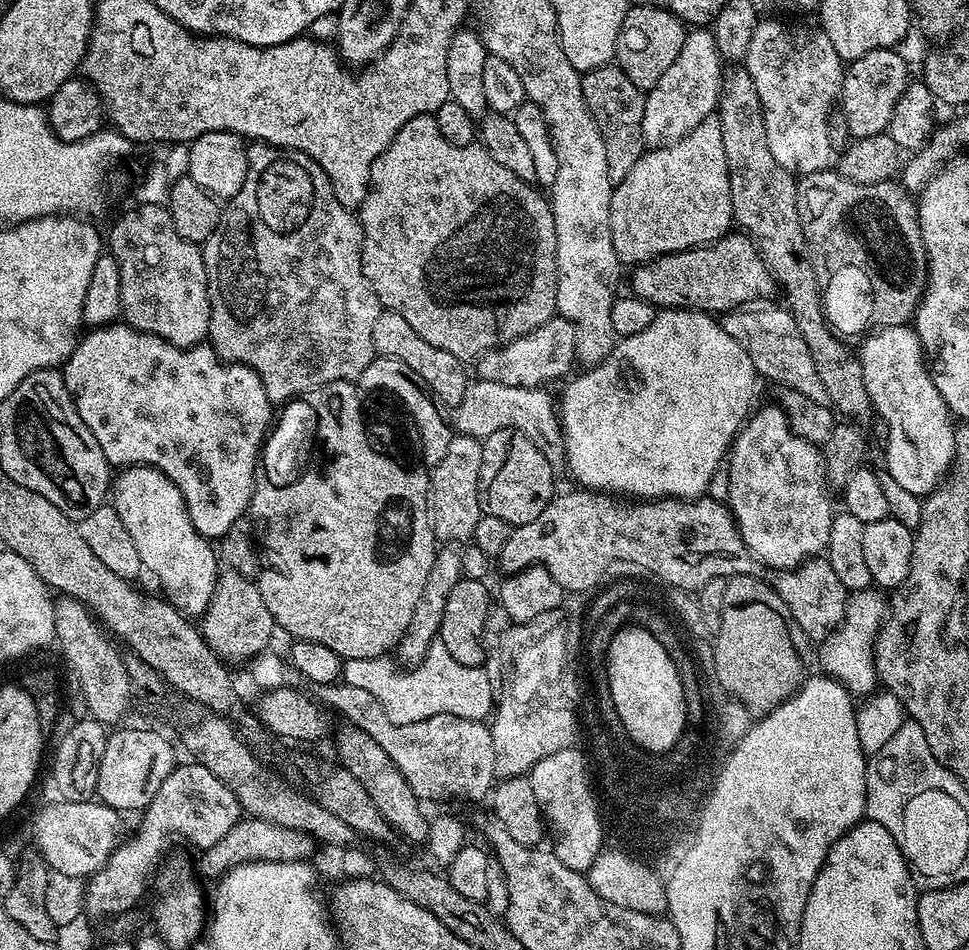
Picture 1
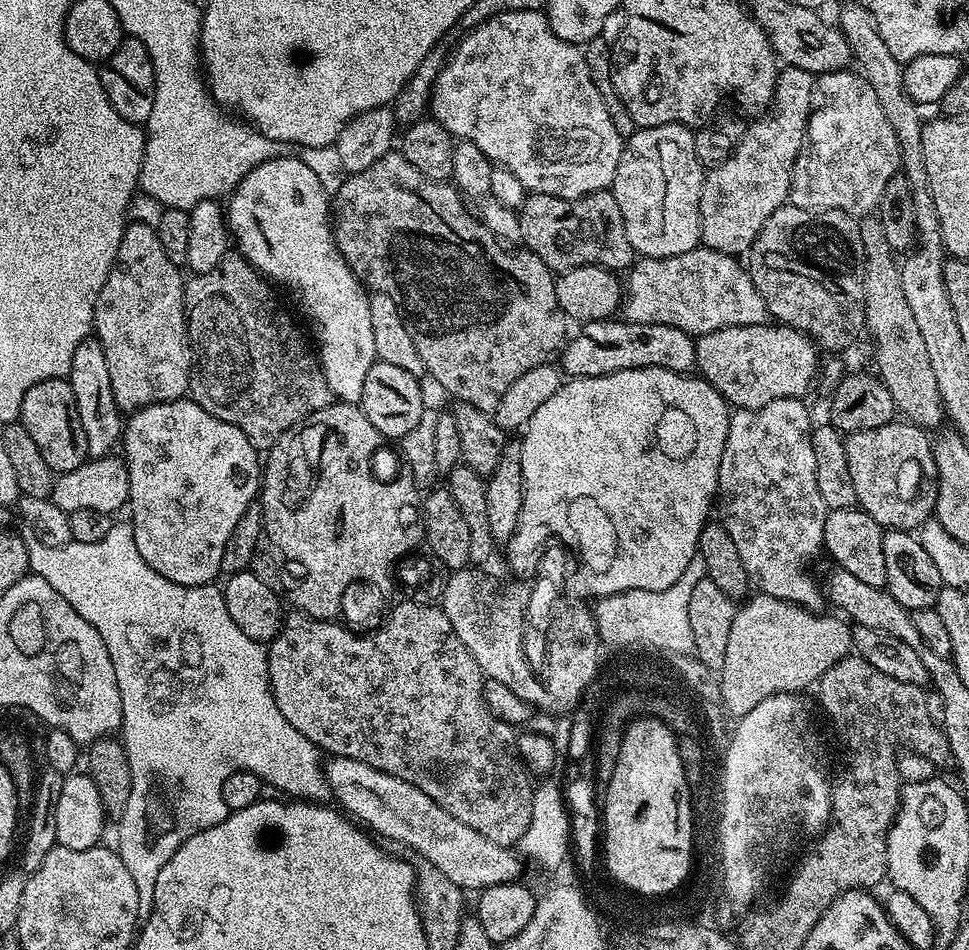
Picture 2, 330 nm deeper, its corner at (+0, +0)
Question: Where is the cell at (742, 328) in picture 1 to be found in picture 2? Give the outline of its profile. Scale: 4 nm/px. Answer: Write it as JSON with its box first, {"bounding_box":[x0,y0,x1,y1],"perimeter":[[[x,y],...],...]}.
{"bounding_box":[622,246,769,337],"perimeter":[[[698,246],[686,254],[670,258],[640,258],[627,269],[628,284],[622,288],[623,319],[634,324],[661,324],[674,326],[693,337],[713,332],[726,326],[750,326],[769,323],[766,302],[758,294],[754,282],[748,277],[745,265],[735,255],[716,252],[713,248]]]}

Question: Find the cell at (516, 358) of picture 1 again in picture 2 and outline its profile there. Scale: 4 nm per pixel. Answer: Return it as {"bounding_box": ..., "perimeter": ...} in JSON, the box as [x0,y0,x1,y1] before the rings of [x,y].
{"bounding_box":[563,318,696,377],"perimeter":[[[623,318],[589,320],[585,336],[576,336],[567,341],[564,352],[563,371],[569,377],[605,376],[618,370],[631,368],[670,368],[684,372],[696,363],[696,346],[693,337],[674,326],[661,324],[634,324]]]}

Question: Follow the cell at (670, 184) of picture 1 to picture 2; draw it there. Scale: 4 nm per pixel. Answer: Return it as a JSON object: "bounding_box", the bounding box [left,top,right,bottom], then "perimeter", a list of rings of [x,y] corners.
{"bounding_box":[700,67,813,254],"perimeter":[[[785,67],[777,75],[776,92],[766,114],[753,119],[756,121],[743,129],[736,149],[705,175],[700,186],[700,239],[703,247],[729,254],[744,254],[751,248],[766,218],[788,200],[792,165],[805,147],[808,113],[813,107],[813,73]]]}

